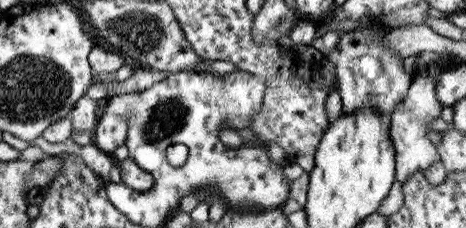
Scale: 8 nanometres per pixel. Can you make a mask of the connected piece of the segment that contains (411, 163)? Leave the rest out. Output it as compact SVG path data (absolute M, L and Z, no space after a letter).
M427 74L414 76L404 100L389 116L390 136L395 145L395 180L400 183L407 181L417 171L425 172L425 169L429 168L433 162L440 160L436 145L427 138L433 119L439 117L444 109L441 101L437 101L437 95L435 95L436 82L434 76Z

